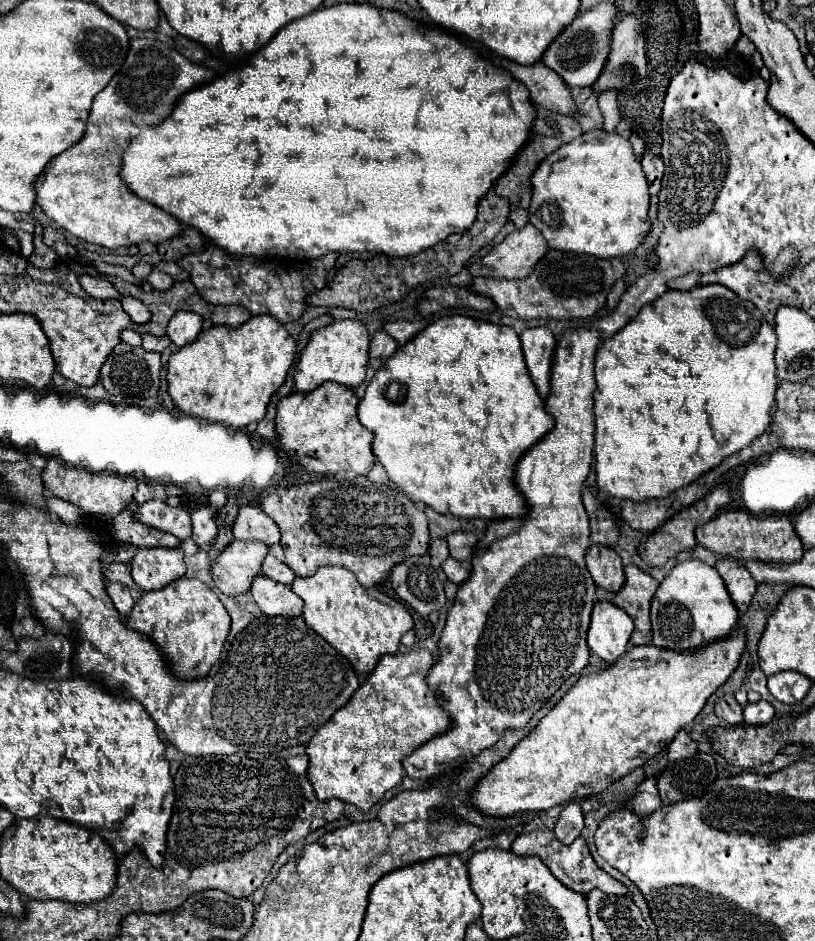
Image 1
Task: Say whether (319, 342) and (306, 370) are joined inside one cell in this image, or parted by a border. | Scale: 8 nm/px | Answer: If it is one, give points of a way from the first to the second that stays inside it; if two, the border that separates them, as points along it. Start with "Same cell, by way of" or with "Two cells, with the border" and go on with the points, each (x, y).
Same cell, by way of (311, 355)

